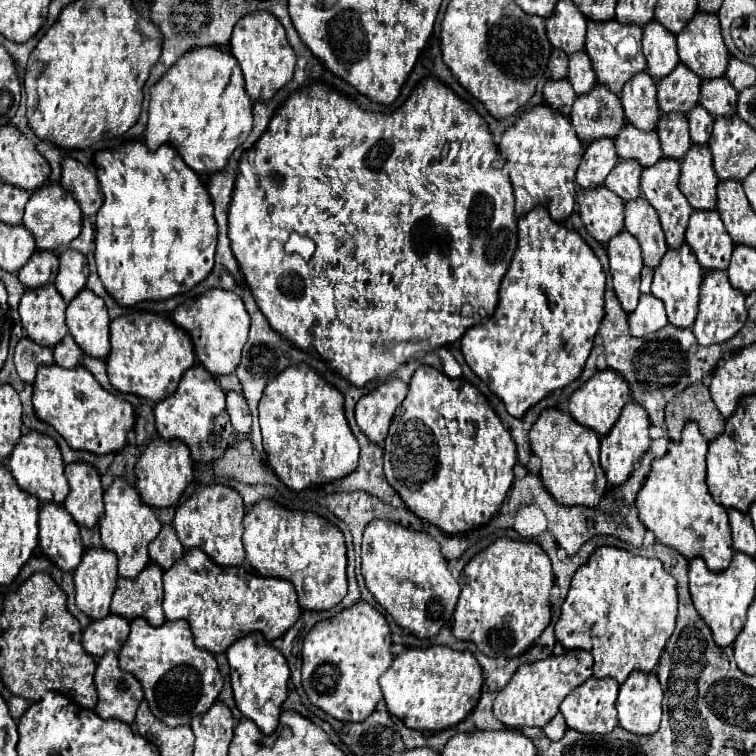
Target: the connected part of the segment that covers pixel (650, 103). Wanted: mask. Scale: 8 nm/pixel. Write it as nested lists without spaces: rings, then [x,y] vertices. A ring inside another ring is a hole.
[[[648,72],[636,74],[632,82],[624,84],[620,92],[626,120],[640,130],[652,130],[658,122],[660,110],[656,104],[656,82]]]

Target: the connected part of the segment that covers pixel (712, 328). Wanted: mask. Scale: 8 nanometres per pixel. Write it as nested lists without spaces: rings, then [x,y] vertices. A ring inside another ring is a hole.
[[[708,270],[700,284],[700,306],[698,306],[698,316],[694,320],[694,326],[692,326],[692,332],[698,340],[698,344],[702,344],[702,346],[720,344],[720,342],[732,338],[736,334],[736,330],[740,330],[744,326],[744,322],[746,322],[744,294],[740,294],[740,290],[732,288],[726,272]]]

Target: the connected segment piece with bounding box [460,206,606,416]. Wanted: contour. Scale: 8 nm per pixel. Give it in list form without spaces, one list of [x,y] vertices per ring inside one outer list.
[[[536,206],[532,212],[518,218],[518,246],[502,278],[496,312],[484,322],[468,328],[460,346],[466,364],[476,376],[488,382],[498,398],[502,398],[508,414],[522,416],[546,394],[568,386],[580,376],[604,316],[604,286],[606,274],[598,256],[576,230],[552,220],[544,206]]]

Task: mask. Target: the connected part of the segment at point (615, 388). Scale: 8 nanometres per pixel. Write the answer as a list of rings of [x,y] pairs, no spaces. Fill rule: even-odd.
[[[606,368],[606,370],[596,370],[594,376],[570,396],[568,412],[578,424],[582,424],[586,428],[592,428],[600,436],[604,436],[604,434],[608,434],[610,426],[618,420],[618,414],[620,414],[620,410],[624,408],[624,404],[628,400],[630,400],[628,382],[624,382],[622,374],[616,374],[616,370]]]

